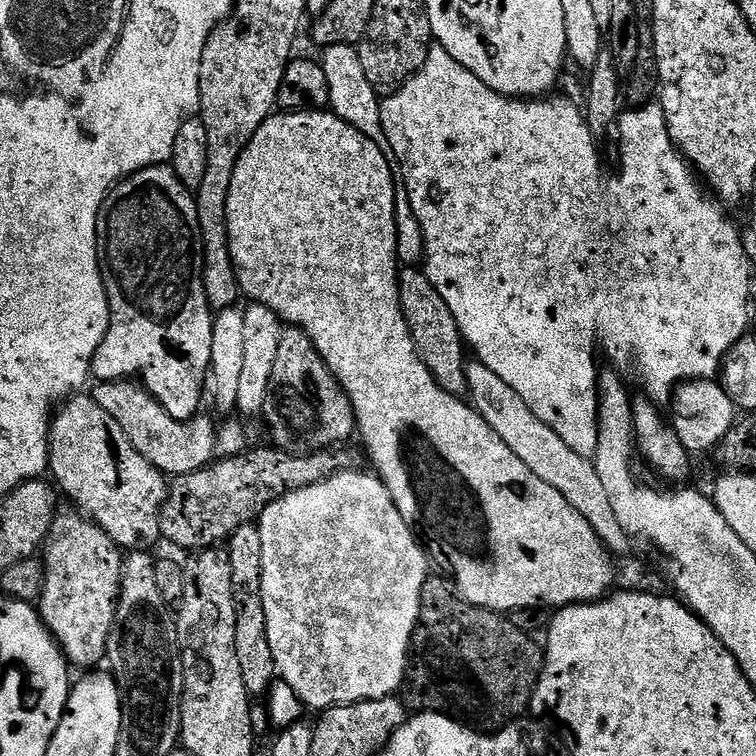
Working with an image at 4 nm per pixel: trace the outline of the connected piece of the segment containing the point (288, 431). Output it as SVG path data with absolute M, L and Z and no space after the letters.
M288 326L280 333L278 355L274 374L270 374L262 420L268 423L271 443L295 456L327 452L347 445L344 443L357 435L356 415L350 398L326 366L322 354L318 354L314 342L310 342L301 328Z

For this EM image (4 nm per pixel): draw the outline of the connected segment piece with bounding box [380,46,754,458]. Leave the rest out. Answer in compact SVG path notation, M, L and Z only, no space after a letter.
M434 46L428 52L428 61L422 66L422 70L418 70L418 74L410 77L394 95L381 99L382 126L380 131L387 151L391 153L398 165L398 176L402 181L402 186L410 194L410 206L414 206L414 218L418 218L418 224L422 226L422 234L424 235L422 271L430 278L434 290L438 290L438 294L442 294L442 302L446 302L446 306L450 306L450 314L454 314L454 322L458 322L458 330L464 337L465 345L471 351L473 348L476 351L475 359L479 363L490 366L490 370L494 370L494 374L498 374L498 378L502 378L502 382L506 382L506 386L510 386L510 390L514 390L514 394L518 394L518 398L522 398L522 402L526 402L526 406L530 406L530 410L534 410L534 414L538 414L538 418L542 418L542 422L546 422L550 426L550 430L554 430L554 434L558 434L558 438L562 438L562 442L566 442L566 446L570 446L570 450L574 450L574 454L582 454L592 458L595 457L596 447L598 446L598 410L600 409L596 343L600 343L620 364L628 364L631 360L636 360L637 366L640 367L640 380L644 383L645 390L648 391L645 392L647 397L660 404L663 404L662 402L667 403L671 401L675 388L680 383L713 379L719 373L720 365L723 364L724 358L732 349L733 344L737 340L745 339L747 332L744 331L748 328L748 303L752 300L752 268L754 268L754 264L748 258L748 252L744 248L744 241L738 228L736 232L735 226L728 221L728 216L724 213L727 211L709 195L705 185L698 179L692 165L685 161L676 145L673 144L668 133L668 123L664 117L664 110L659 103L653 102L640 108L629 107L627 110L621 111L618 119L618 130L620 128L620 173L607 180L604 177L604 168L600 165L600 152L596 149L598 140L592 136L588 129L581 105L579 103L576 105L574 101L567 100L564 96L555 96L553 95L551 98L517 98L498 94L494 90L490 90L490 86L486 86L486 82L482 82L482 78L474 78L474 74L470 74L470 70L466 70L466 66L454 62L454 58L450 58L450 54L446 54L444 48Z

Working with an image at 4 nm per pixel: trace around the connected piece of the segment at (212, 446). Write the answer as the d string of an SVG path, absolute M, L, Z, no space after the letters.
M106 380L95 385L97 388L90 392L92 399L122 426L126 438L155 468L169 478L185 476L196 472L200 468L207 468L217 459L220 451L221 457L239 456L249 447L248 436L239 424L239 419L224 424L216 429L216 424L205 414L197 414L190 420L170 418L166 410L154 399L147 388L139 383L127 380Z

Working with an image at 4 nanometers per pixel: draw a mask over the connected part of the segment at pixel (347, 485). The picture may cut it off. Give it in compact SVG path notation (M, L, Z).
M341 470L314 486L306 486L278 498L270 506L266 506L258 521L262 534L262 606L266 610L266 638L270 642L270 654L274 654L279 679L288 684L294 694L298 694L301 704L308 710L327 710L335 708L337 704L357 704L363 700L377 700L399 693L408 671L408 657L412 646L408 634L416 616L417 589L420 588L424 574L424 560L421 557L425 551L416 533L402 518L398 506L394 506L380 477L352 471Z

